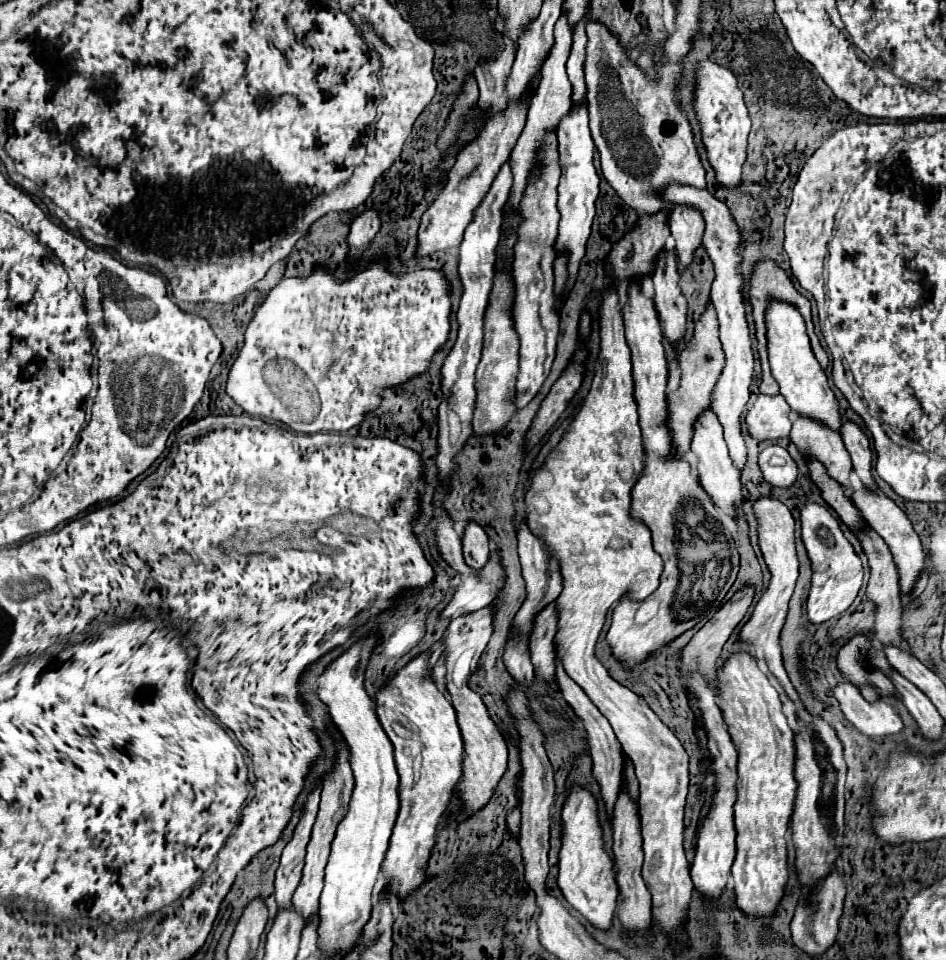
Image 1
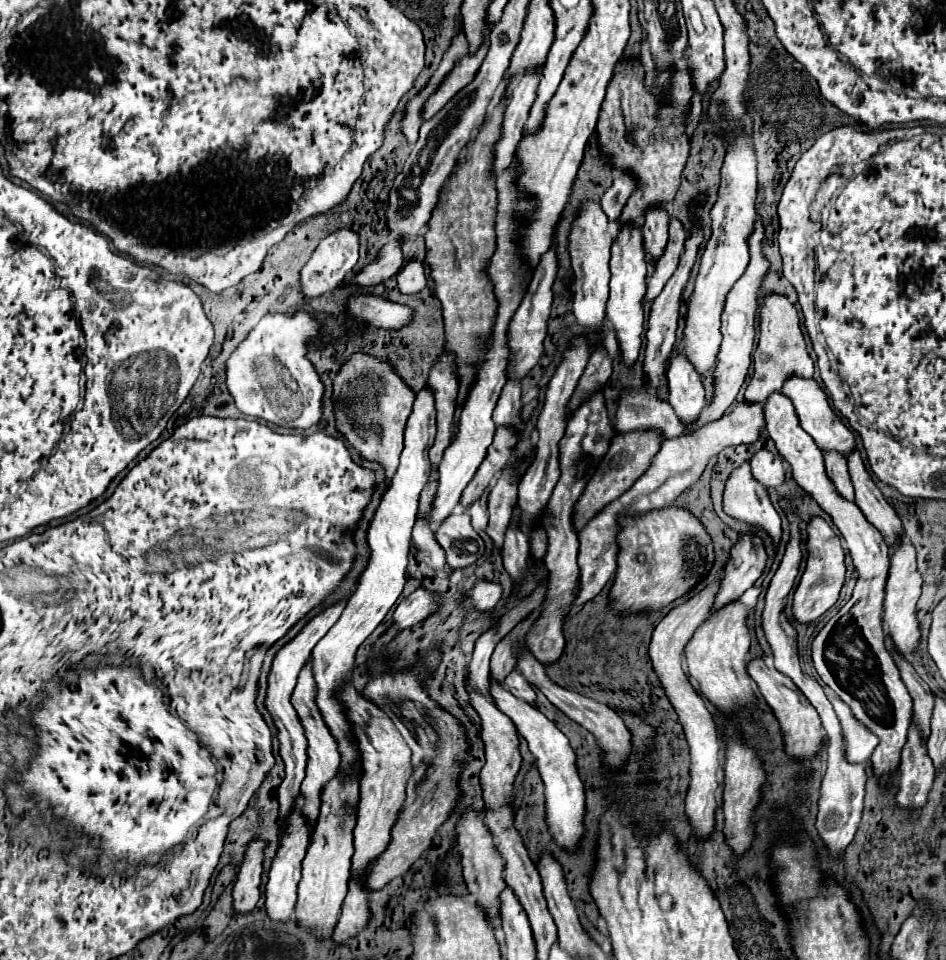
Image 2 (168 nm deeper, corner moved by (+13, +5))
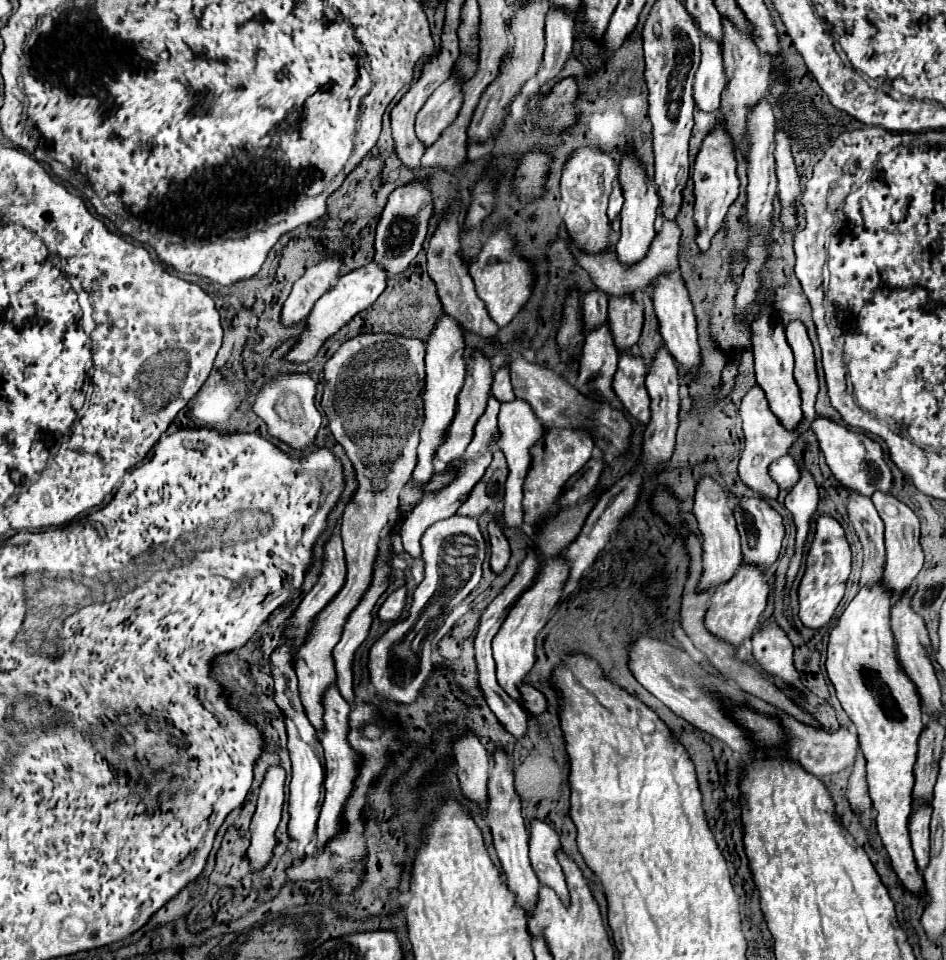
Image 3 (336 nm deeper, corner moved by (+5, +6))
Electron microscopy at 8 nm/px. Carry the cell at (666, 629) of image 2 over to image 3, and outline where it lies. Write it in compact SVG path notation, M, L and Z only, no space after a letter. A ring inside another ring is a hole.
M703 478L699 482L693 514L695 514L695 518L699 522L699 530L703 534L703 572L701 572L697 590L699 592L715 592L715 588L729 582L741 566L741 546L739 546L739 532L735 528L733 510L729 506L727 494L715 480Z

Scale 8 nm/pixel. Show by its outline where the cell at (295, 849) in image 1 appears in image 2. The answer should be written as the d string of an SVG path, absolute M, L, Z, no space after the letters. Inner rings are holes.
M337 601L333 605L329 605L327 609L323 609L321 613L317 613L287 645L283 645L275 659L273 659L273 665L271 665L271 671L269 671L269 687L267 687L267 697L265 697L265 707L267 711L271 713L273 717L273 723L277 727L277 739L279 739L279 755L283 757L283 763L285 763L285 779L277 791L277 797L279 797L279 817L285 819L293 805L295 805L295 799L299 795L299 787L301 787L301 781L305 779L305 763L307 763L307 741L305 741L305 735L303 735L303 727L299 723L299 717L291 705L291 693L295 689L295 681L297 681L297 675L299 671L303 669L303 665L307 663L313 647L317 645L317 641L333 627L333 623L341 617L345 609L345 601Z

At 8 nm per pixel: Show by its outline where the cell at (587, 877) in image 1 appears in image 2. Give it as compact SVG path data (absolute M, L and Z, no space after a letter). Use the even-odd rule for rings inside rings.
M491 679L489 681L489 693L491 693L493 703L497 705L497 709L513 721L517 733L529 743L529 751L535 755L537 769L539 769L541 779L545 783L545 809L547 809L547 825L549 825L551 835L555 837L557 845L561 845L563 849L575 851L577 841L583 837L585 793L583 793L583 783L577 775L575 753L569 747L567 737L539 709L535 709L529 703L519 701L517 697L513 697L505 689L505 685Z

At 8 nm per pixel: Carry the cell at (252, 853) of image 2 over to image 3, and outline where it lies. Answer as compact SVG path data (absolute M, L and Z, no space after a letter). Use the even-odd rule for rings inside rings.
M281 766L269 768L261 784L257 810L249 828L251 846L247 850L247 860L251 872L263 870L273 858L275 830L281 822L281 808L283 808L283 786L285 786L285 770Z

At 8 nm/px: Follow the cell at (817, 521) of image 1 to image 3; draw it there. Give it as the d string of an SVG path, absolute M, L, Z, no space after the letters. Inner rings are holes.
M821 516L817 520L815 538L807 556L807 568L799 584L799 620L807 628L821 628L831 620L835 608L839 606L845 594L845 582L849 570L851 570L851 550L845 540L841 524L831 516Z

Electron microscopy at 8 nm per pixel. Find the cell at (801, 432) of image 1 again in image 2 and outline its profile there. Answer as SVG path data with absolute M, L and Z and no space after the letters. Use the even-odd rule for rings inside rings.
M835 451L825 453L825 473L829 475L829 481L833 483L835 491L837 491L843 499L855 501L851 477L849 477L849 471L847 471L847 461L845 461L843 455L837 455Z

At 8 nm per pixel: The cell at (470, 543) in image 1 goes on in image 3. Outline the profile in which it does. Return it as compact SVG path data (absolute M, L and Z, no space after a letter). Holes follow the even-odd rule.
M451 516L439 520L425 532L421 542L425 560L425 578L413 592L409 616L387 630L369 650L369 678L381 698L411 704L415 702L425 678L433 670L431 642L443 626L447 614L459 604L481 580L481 564L487 558L487 542L475 518Z

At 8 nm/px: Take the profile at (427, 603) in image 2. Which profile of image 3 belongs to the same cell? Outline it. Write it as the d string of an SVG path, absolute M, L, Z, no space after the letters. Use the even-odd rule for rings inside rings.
M407 588L393 590L387 596L387 600L383 602L383 606L379 610L379 618L383 622L391 622L391 624L397 622L397 620L401 620L403 614L405 614L405 610L407 610L407 606L409 606L409 602L411 602L411 598L409 598L409 590Z

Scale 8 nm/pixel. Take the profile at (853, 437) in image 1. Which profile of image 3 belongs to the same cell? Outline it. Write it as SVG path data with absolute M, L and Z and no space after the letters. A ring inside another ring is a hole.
M875 492L871 496L883 524L885 524L885 548L887 548L887 562L885 562L885 584L893 590L893 596L899 596L899 592L903 592L905 588L909 588L921 566L923 566L923 550L919 544L919 518L915 516L915 512L903 504L901 500L897 500L895 496L891 496L889 492Z

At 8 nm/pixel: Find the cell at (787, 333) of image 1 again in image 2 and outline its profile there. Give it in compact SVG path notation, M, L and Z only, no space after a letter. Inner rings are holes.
M791 377L783 385L783 393L793 401L793 407L799 415L801 427L813 437L817 447L821 451L837 451L843 457L849 457L855 451L855 435L841 423L841 419L833 413L823 389L815 383L815 379L801 379L801 377Z

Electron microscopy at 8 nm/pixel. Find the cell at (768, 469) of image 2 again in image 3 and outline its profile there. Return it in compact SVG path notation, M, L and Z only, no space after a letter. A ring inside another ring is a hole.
M781 456L769 466L769 476L779 484L779 488L791 490L799 480L799 468L795 466L795 460L791 456Z

